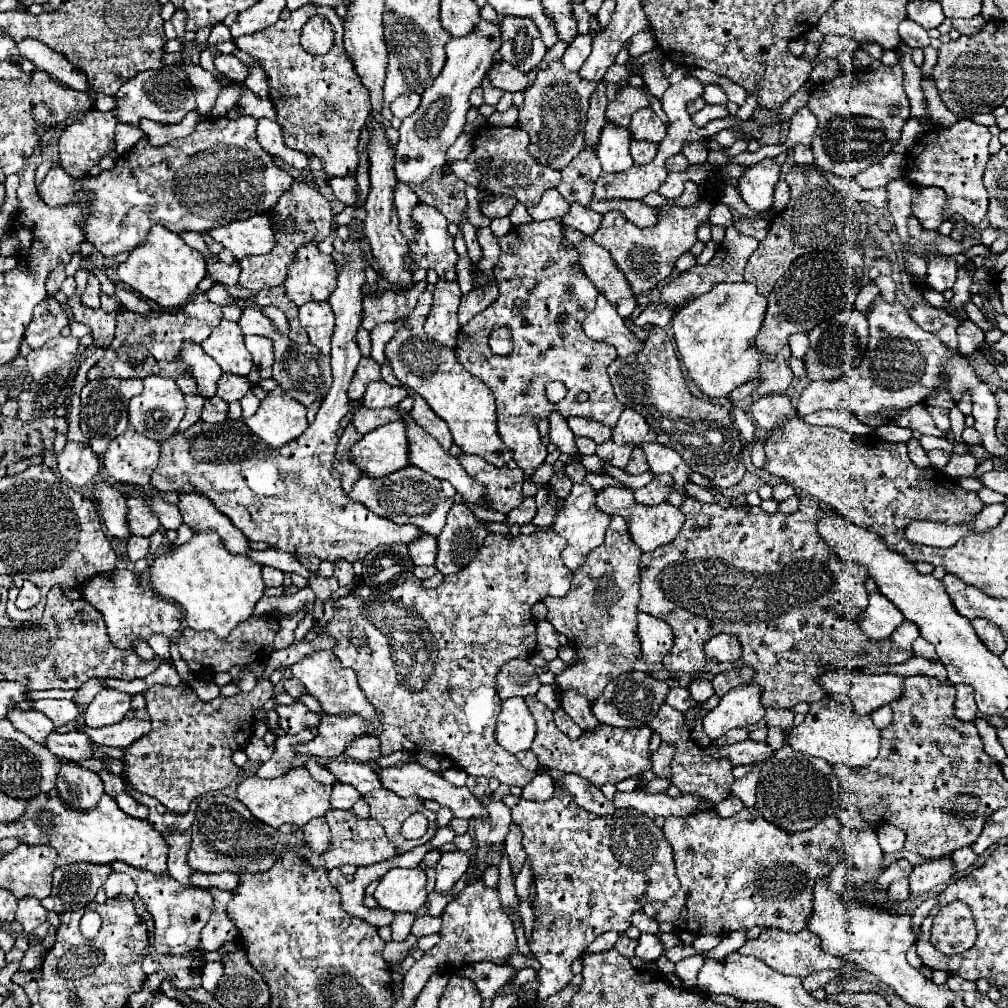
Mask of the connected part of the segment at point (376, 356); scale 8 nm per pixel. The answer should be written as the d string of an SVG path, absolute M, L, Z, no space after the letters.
M396 319L396 321L388 321L388 323L380 323L376 325L370 335L372 335L372 359L378 361L378 363L384 363L386 361L386 355L384 355L384 345L392 339L392 335L400 329L402 321Z

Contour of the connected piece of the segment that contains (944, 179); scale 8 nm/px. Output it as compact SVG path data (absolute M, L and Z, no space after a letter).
M960 119L952 127L938 131L938 145L916 143L906 155L904 175L918 187L942 187L948 193L948 209L956 211L966 223L978 225L988 211L988 191L982 185L982 173L990 157L990 137L988 127Z

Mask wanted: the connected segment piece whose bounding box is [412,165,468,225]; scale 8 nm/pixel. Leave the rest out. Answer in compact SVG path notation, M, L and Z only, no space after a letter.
M442 167L440 171L432 173L432 179L428 183L422 183L420 187L412 187L418 195L420 203L436 207L448 223L460 223L462 213L468 207L466 201L466 183L458 179L450 167Z

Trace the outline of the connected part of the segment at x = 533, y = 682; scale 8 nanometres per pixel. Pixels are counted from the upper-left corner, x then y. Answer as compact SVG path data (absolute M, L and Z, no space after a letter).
M512 659L504 663L496 675L496 691L502 701L508 697L532 697L538 687L538 673L526 659Z

